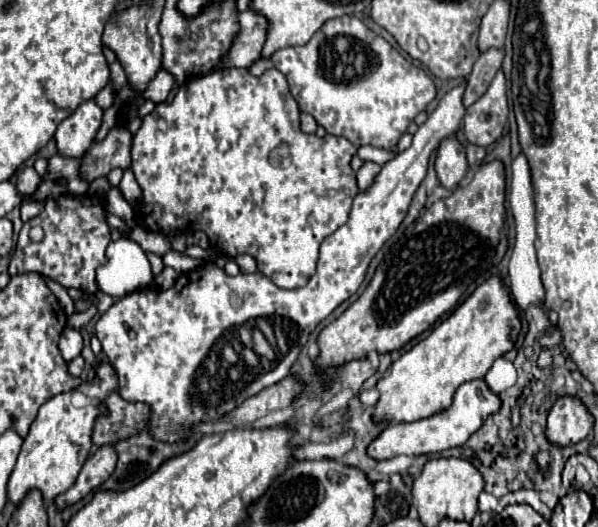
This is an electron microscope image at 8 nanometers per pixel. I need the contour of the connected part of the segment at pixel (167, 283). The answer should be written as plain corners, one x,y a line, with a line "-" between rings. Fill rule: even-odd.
165,266
163,271
157,277
154,277
154,281
159,284
161,291
165,291
175,284
177,277
178,275
174,269

